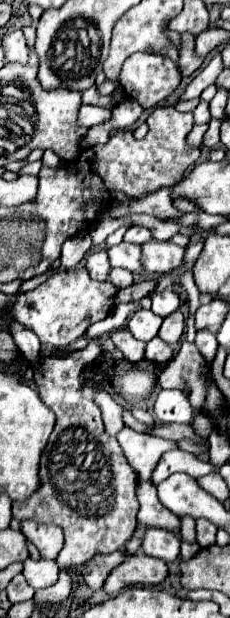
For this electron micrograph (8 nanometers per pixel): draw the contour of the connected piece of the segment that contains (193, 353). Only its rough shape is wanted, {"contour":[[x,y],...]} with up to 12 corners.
{"contour":[[181,343],[159,375],[163,389],[185,389],[203,413],[207,371],[193,343]]}

